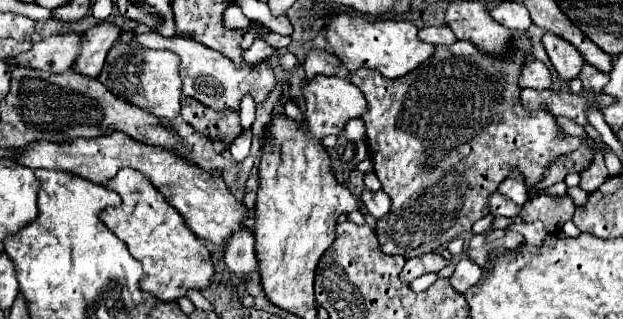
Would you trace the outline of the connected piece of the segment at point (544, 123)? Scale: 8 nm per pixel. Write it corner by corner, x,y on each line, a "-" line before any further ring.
514,32
514,44
522,52
522,60
514,60
514,64
490,60
470,40
456,40
450,46
438,48
426,64
398,80
388,80
372,68
358,68
350,74
350,82
362,90
368,102
362,120
366,124
368,154
374,172
382,182
382,190
392,198
390,214
378,220
376,228
384,254
414,258
434,252
452,238
470,232
472,224
490,212
490,196
512,170
522,172
524,184
532,188
558,156
580,148
582,138
578,136
568,140
558,138
554,116
548,112
526,112
520,106
518,74
522,74
522,64
532,54
532,38
528,32

